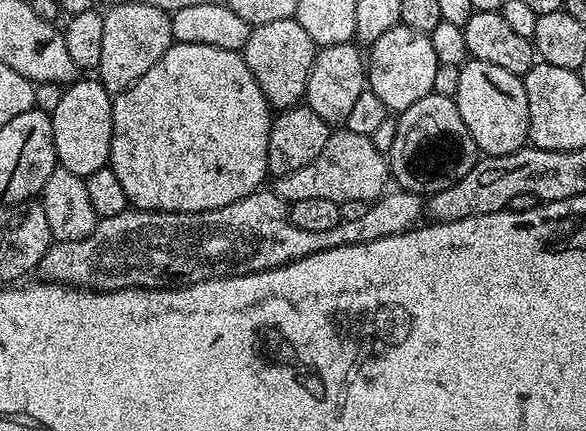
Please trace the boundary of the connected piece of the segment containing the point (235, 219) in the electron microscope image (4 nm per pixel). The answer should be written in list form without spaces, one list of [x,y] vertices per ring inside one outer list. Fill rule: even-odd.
[[[395,188],[383,193],[377,201],[367,204],[364,216],[360,219],[343,220],[332,231],[300,231],[300,227],[292,223],[287,202],[281,201],[273,191],[262,192],[249,193],[236,203],[228,203],[228,207],[199,213],[156,213],[148,209],[127,207],[120,215],[101,218],[92,235],[84,239],[51,244],[44,259],[40,259],[37,272],[42,273],[43,282],[57,283],[83,291],[112,293],[117,289],[168,289],[195,285],[217,277],[239,277],[268,271],[320,251],[356,243],[372,243],[388,235],[406,233],[415,228],[424,217],[423,194]]]

